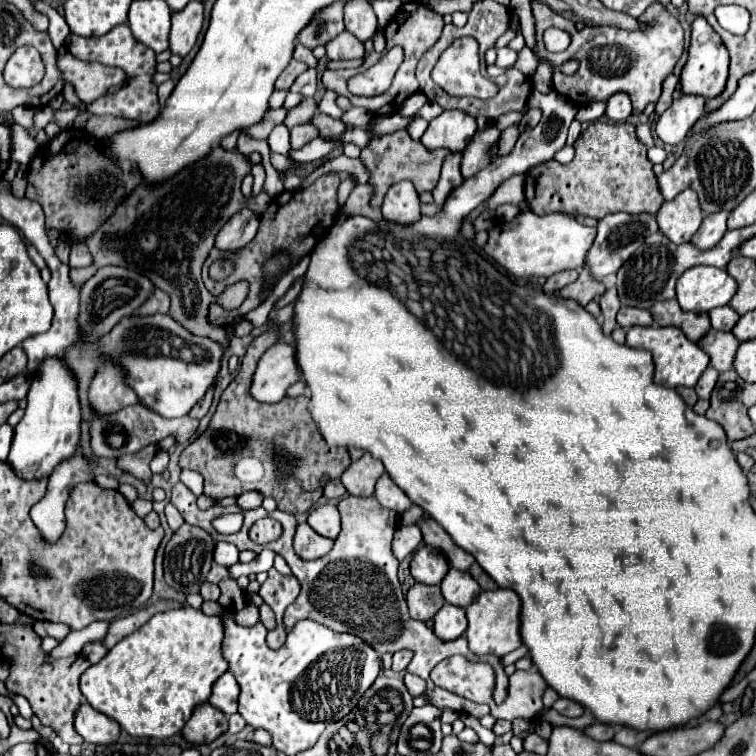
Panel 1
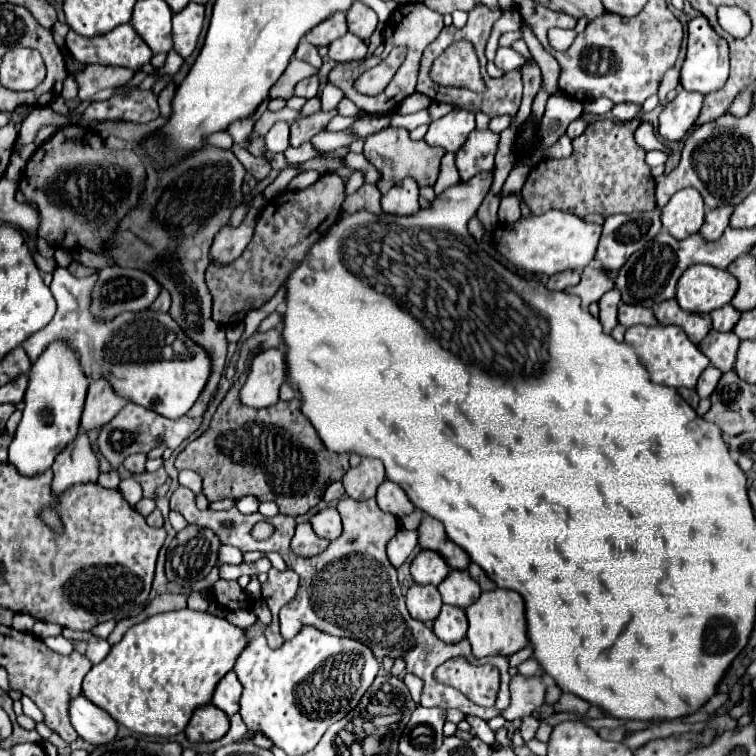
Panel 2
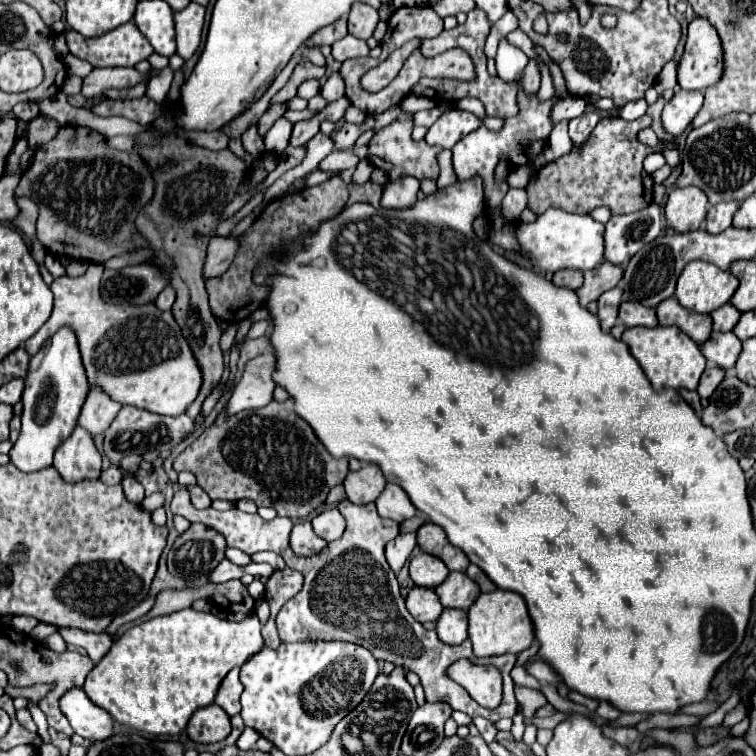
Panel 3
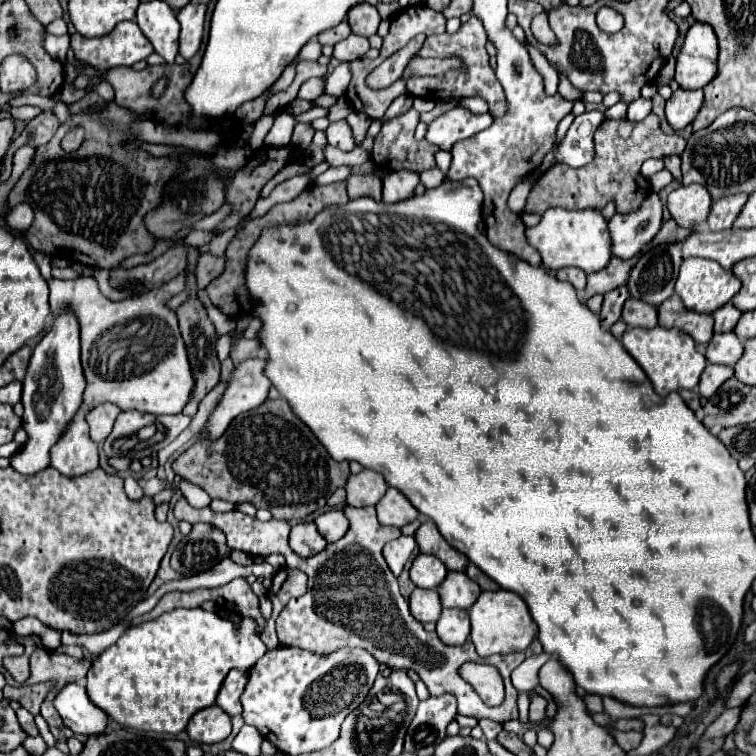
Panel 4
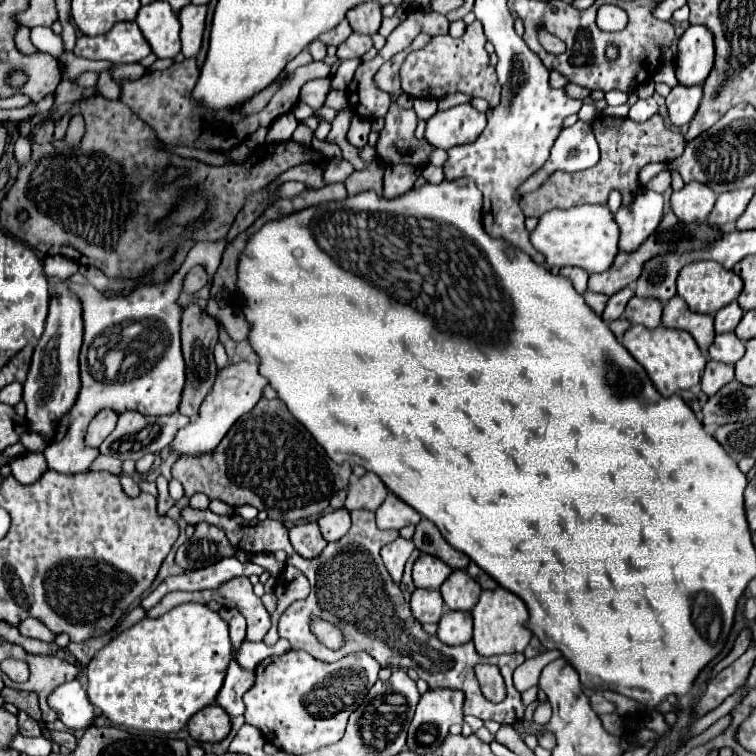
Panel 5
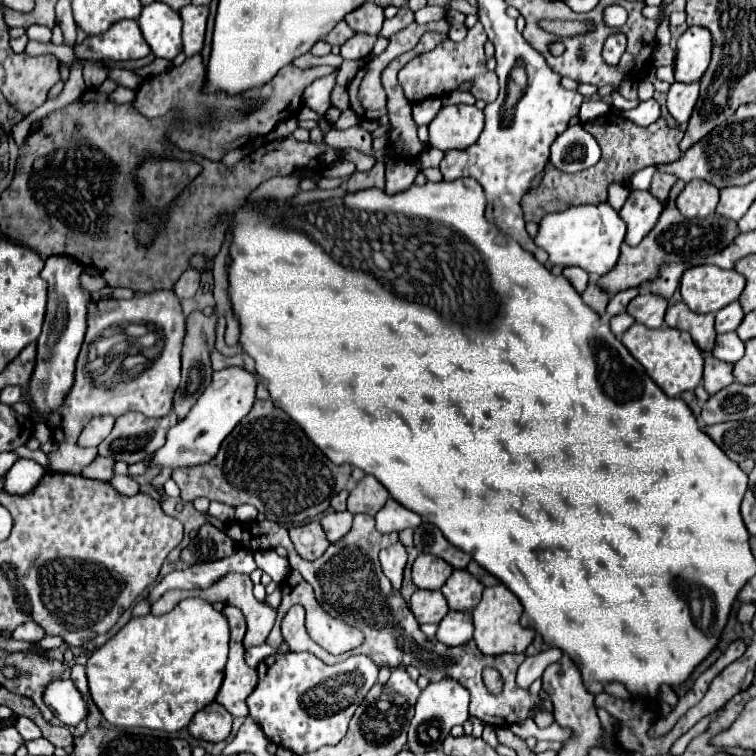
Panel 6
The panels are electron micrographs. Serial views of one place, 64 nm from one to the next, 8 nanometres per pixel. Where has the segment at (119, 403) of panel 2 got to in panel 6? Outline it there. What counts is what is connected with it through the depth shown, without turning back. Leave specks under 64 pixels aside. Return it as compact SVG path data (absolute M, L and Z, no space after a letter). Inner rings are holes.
M104 414L104 416L98 416L94 420L88 422L88 426L82 430L80 438L78 438L78 444L82 448L90 448L90 446L98 446L114 428L114 422L116 418L110 416L110 414Z

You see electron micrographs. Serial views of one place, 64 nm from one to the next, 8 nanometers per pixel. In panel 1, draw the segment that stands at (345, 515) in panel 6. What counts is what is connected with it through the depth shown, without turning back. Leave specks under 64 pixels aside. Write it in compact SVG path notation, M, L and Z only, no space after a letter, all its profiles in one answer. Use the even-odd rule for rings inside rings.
M324 504L324 506L316 506L314 510L310 510L308 520L306 520L314 532L318 532L324 538L336 538L340 532L340 514L336 510L334 504Z

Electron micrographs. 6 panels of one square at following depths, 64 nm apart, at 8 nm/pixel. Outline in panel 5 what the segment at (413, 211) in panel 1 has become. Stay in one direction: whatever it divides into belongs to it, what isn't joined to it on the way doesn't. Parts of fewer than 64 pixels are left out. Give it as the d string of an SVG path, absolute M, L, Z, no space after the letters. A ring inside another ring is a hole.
M408 164L387 166L383 177L383 197L392 200L410 192L418 176L420 176L420 170Z

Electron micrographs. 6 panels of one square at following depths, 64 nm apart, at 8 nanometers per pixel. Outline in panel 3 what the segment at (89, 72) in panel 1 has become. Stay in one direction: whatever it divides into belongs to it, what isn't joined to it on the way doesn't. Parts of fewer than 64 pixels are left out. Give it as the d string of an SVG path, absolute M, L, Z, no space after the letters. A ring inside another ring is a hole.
M94 68L82 82L82 96L92 98L108 88L132 88L146 80L136 68Z

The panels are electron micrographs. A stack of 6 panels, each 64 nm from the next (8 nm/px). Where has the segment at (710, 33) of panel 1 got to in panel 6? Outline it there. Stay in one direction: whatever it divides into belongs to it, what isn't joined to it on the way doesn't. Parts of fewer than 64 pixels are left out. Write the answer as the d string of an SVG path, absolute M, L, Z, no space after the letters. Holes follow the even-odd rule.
M690 26L678 38L674 76L678 82L700 82L710 64L712 36L702 26Z

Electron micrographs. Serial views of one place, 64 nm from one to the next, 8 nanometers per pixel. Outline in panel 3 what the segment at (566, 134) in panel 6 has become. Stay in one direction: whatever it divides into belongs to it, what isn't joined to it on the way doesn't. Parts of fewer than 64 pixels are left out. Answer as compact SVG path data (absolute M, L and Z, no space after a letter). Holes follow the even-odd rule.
M592 112L592 114L584 114L584 116L578 116L578 118L570 120L568 132L570 132L572 144L574 144L574 146L584 144L586 138L590 136L590 132L592 132L592 128L596 126L598 120L600 120L600 116L598 116L596 112ZM510 188L506 198L502 200L502 216L510 222L516 222L524 208L526 208L526 190L524 188Z

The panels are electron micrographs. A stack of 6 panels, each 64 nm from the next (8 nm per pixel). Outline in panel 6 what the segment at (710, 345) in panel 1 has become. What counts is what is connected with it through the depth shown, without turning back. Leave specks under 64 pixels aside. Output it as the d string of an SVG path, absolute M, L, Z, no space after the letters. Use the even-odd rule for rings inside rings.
M736 332L720 334L716 336L716 346L712 350L712 356L722 362L738 362L744 356L744 342L738 338Z

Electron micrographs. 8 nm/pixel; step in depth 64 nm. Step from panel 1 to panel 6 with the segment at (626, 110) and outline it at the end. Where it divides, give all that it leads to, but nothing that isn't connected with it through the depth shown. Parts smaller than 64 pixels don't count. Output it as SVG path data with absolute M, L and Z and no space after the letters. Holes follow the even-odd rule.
M650 98L646 102L640 102L636 108L624 112L624 116L628 120L632 120L634 124L638 124L638 126L648 126L660 116L660 106L658 106L658 102L654 98Z

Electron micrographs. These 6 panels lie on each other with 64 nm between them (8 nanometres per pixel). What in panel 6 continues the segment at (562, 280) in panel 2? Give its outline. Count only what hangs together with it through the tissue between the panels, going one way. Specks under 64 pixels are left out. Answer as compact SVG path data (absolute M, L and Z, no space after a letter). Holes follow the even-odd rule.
M568 266L568 268L564 268L564 272L562 272L562 274L570 280L570 284L576 288L576 292L578 292L578 294L582 294L582 292L586 290L586 286L588 286L588 274L586 274L582 268Z

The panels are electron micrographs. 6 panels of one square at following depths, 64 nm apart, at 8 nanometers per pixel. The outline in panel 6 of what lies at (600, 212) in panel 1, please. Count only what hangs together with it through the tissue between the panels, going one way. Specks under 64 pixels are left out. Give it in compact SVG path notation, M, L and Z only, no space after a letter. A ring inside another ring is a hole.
M608 112L592 122L586 122L584 128L598 140L598 144L602 148L600 162L596 166L576 172L576 174L566 174L552 166L546 166L546 176L542 178L542 184L536 190L530 190L522 198L522 210L524 210L526 222L532 220L538 224L544 218L544 214L560 212L560 210L566 210L566 208L578 206L578 204L602 204L608 198L610 184L614 184L614 182L626 184L640 168L646 168L652 164L674 162L682 156L682 150L678 144L682 140L684 132L678 128L670 128L664 118L658 118L656 124L650 124L650 126L638 126L622 116L616 116L616 114L612 116Z

